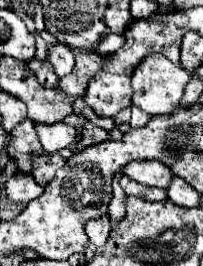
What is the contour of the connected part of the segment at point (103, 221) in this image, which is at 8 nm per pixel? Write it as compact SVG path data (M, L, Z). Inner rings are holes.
M106 216L106 218L100 218L100 220L94 220L94 222L88 222L86 228L88 228L86 232L88 232L90 242L92 242L94 246L102 248L102 246L106 244L106 240L108 240L108 232L110 232L108 216Z

